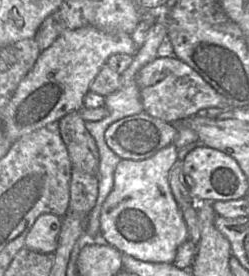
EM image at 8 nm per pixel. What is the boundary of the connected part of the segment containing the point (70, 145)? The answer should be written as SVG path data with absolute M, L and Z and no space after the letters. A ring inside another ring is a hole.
M78 110L71 111L59 121L59 130L66 145L72 169L97 177L99 152L96 142L85 127L85 120Z

